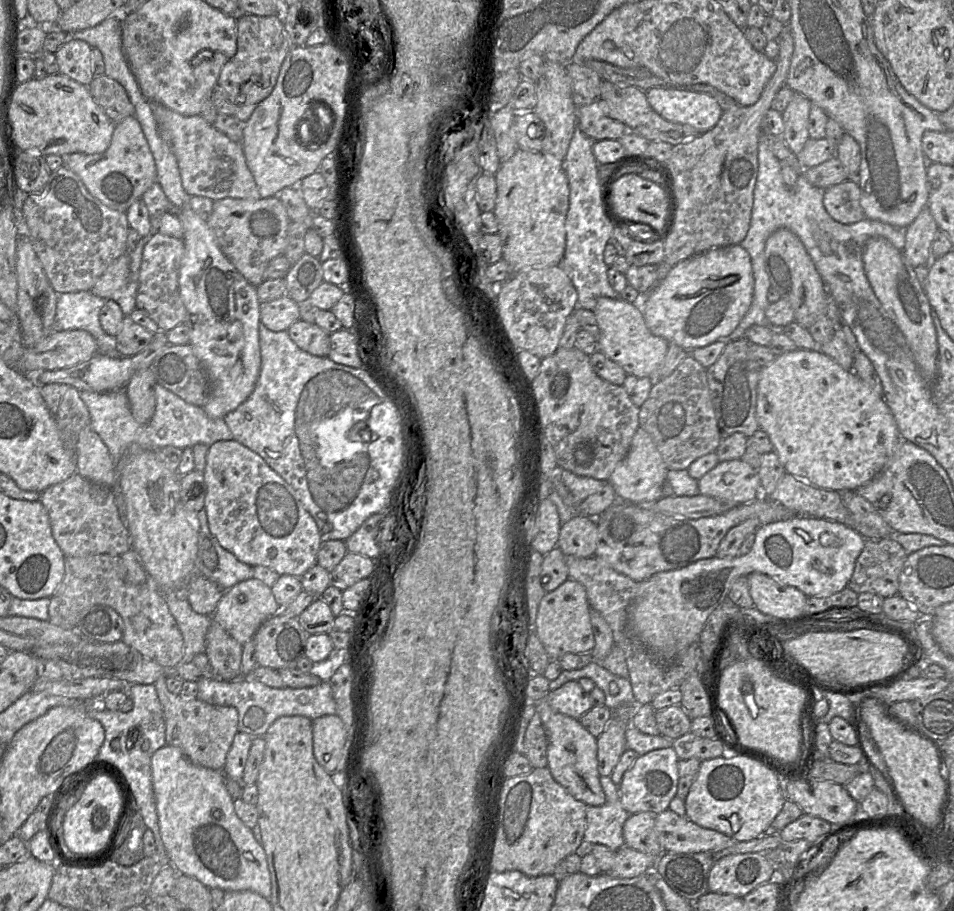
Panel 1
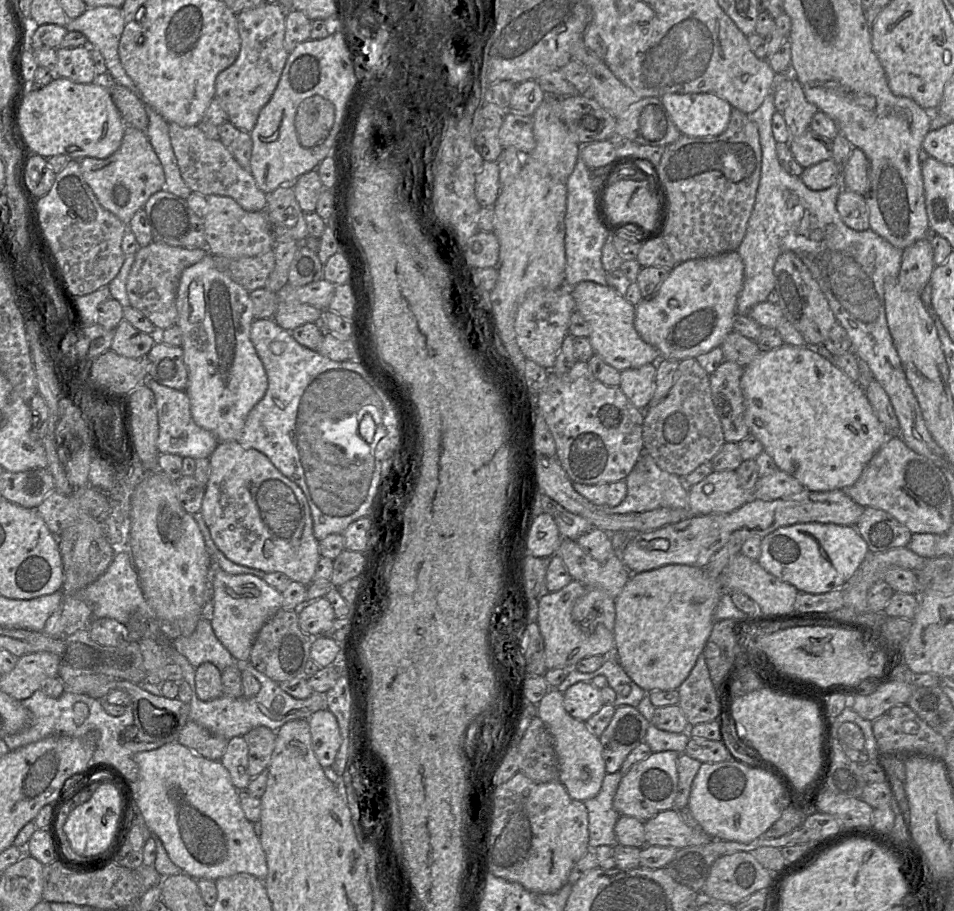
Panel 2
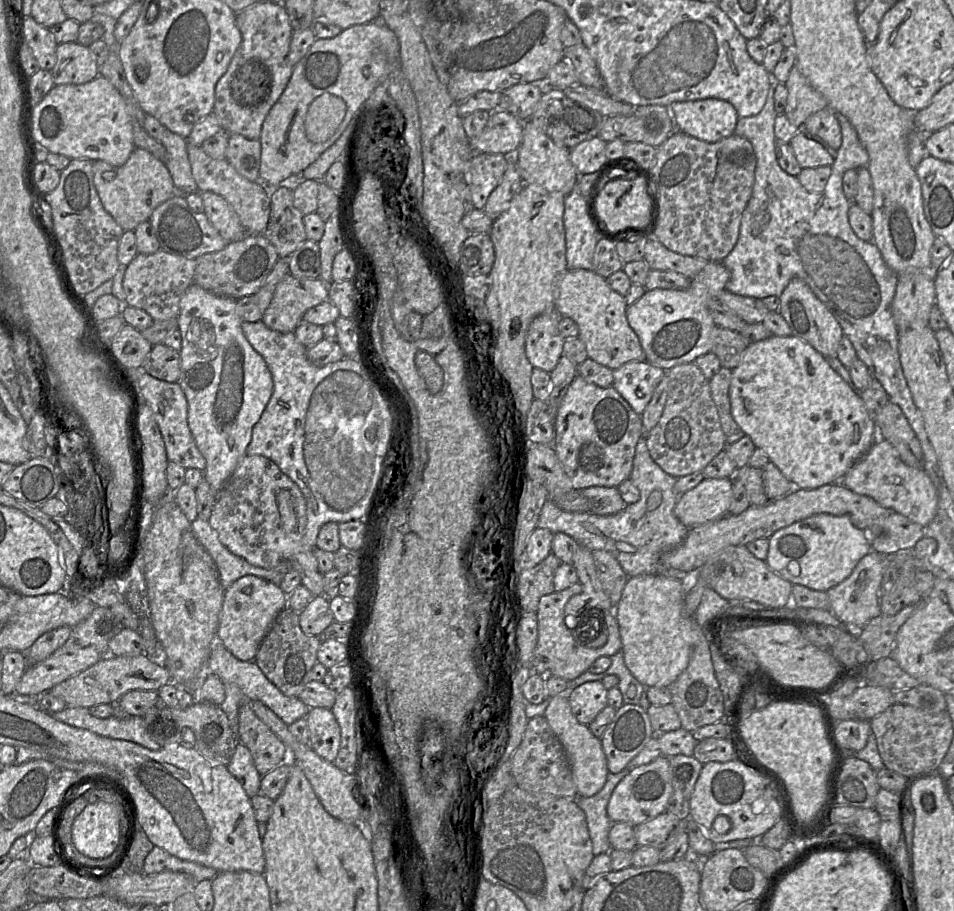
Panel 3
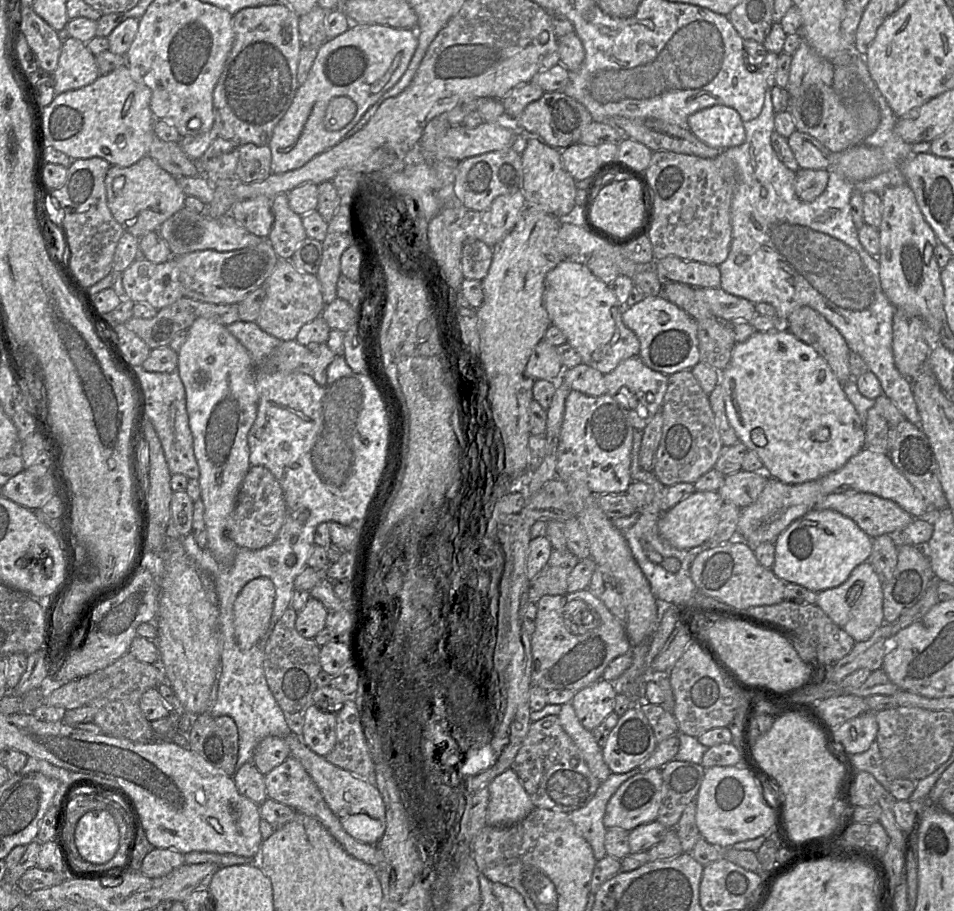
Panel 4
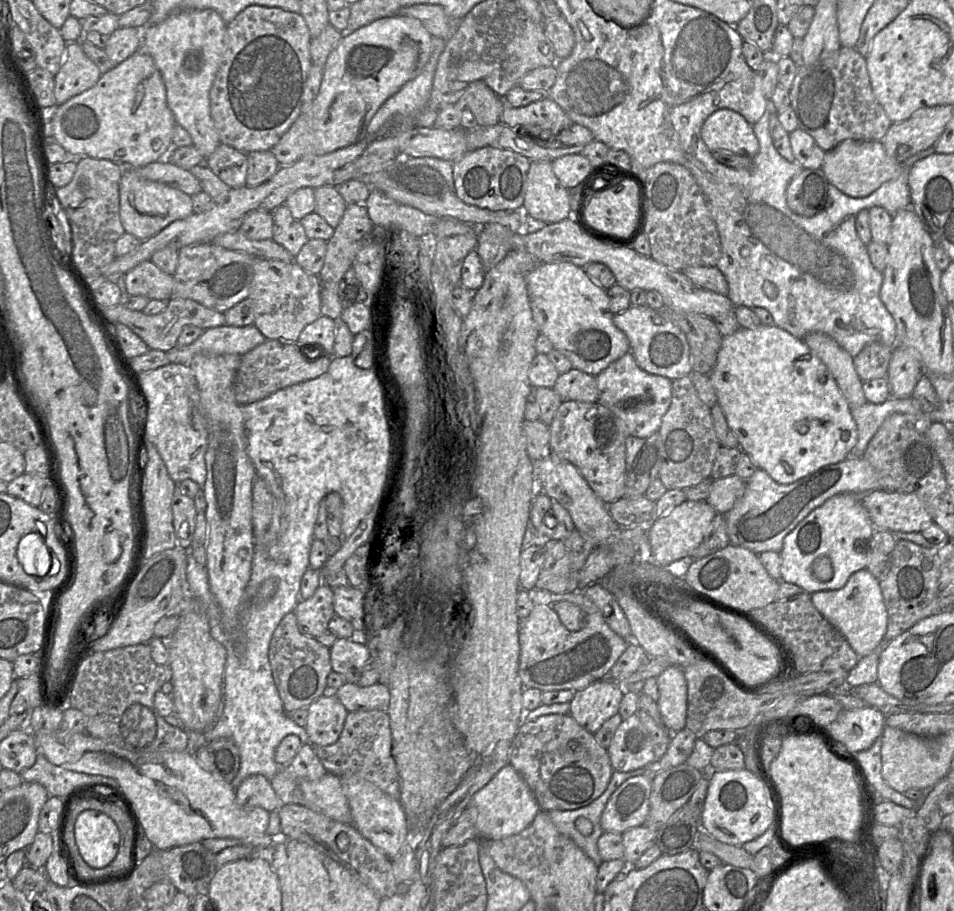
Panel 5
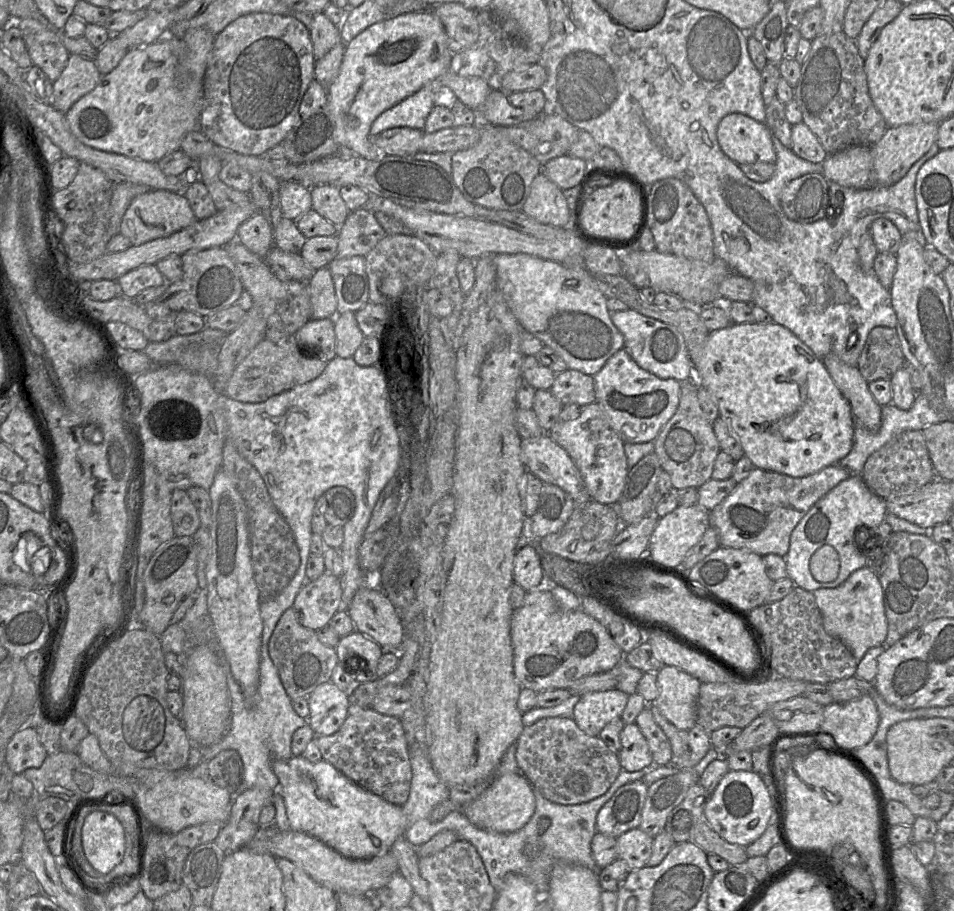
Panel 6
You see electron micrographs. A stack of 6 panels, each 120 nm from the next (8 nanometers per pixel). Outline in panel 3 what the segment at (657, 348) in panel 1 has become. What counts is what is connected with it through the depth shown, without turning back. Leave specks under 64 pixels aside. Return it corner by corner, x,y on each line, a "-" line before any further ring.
567,270
559,278
555,309
577,324
578,338
584,343
588,358
611,370
627,362
646,361
639,339
628,324
627,307
624,296
611,289
606,278
593,270

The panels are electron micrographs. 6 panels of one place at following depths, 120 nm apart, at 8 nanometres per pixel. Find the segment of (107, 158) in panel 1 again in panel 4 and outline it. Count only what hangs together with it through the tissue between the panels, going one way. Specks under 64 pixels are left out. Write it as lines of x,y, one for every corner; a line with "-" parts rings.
149,155
129,167
111,166
105,177
107,204
123,230
139,238
158,231
161,224
185,207
187,195
175,176
161,168

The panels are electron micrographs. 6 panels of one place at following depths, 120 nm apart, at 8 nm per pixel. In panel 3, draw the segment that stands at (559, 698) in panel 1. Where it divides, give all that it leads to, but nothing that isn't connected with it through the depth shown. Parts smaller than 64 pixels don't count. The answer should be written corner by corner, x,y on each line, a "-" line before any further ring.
590,681
570,693
571,712
579,723
589,725
608,706
607,691
601,681

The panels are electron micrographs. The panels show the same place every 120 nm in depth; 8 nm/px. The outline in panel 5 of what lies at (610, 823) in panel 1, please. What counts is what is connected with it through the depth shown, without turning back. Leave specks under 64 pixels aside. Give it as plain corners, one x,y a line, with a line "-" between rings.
646,769
631,772
612,773
610,782
601,796
589,805
567,811
549,811
549,817
556,829
571,839
595,864
603,861
598,853
598,839
604,833
601,816
614,791
627,779
648,774

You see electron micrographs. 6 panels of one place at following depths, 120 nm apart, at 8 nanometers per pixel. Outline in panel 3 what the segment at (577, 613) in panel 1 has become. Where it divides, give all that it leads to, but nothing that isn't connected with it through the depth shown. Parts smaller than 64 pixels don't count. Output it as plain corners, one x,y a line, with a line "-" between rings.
576,582
573,585
562,591
554,591
550,594
543,595
539,600
537,617
538,617
538,639
537,645
534,651
533,658
533,672
539,674
543,677
556,676
562,678
566,681
571,681
577,678
582,673
588,671
589,667
593,664
593,662
602,656
611,657
616,654
622,648
622,642
620,637
619,625
617,622
617,618
615,616
614,610
605,610
599,609
600,617
598,619
599,632
604,629
604,626
607,627
608,636
606,643
598,648
590,648
586,645
586,641
584,640
584,636
573,635
572,632
567,628
565,624
565,612
564,608
570,597
576,594
580,594
582,592
582,585
580,582

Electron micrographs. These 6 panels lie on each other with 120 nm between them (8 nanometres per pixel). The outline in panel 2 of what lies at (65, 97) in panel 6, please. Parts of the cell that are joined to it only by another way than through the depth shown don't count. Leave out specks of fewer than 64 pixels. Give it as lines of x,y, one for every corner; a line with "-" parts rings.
89,46
58,48
56,52
56,76
79,84
89,84
98,80

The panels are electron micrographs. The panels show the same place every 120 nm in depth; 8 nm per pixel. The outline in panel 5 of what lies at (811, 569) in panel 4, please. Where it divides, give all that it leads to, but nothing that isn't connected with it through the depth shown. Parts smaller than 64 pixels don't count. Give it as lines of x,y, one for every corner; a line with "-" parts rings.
840,493
812,510
783,540
780,550
781,581
796,584
812,594
843,588
849,577
867,569
871,561
871,539
878,529
860,501
861,495

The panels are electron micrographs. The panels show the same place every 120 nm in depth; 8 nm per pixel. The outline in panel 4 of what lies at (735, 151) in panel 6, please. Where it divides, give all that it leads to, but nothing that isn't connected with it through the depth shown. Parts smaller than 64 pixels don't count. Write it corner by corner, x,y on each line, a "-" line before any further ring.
714,105
688,117
689,130
712,148
728,149
744,143
746,138
743,120
732,107

